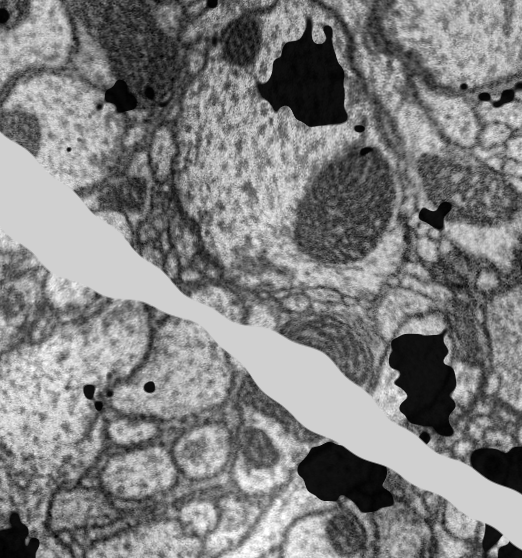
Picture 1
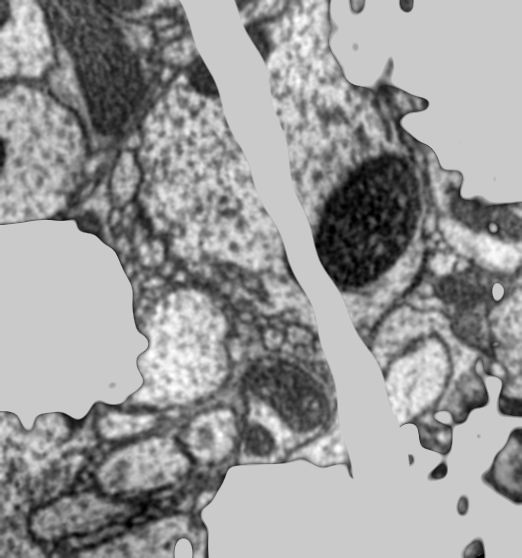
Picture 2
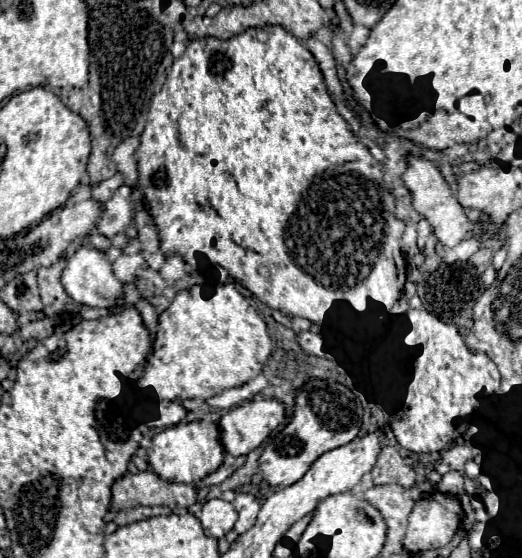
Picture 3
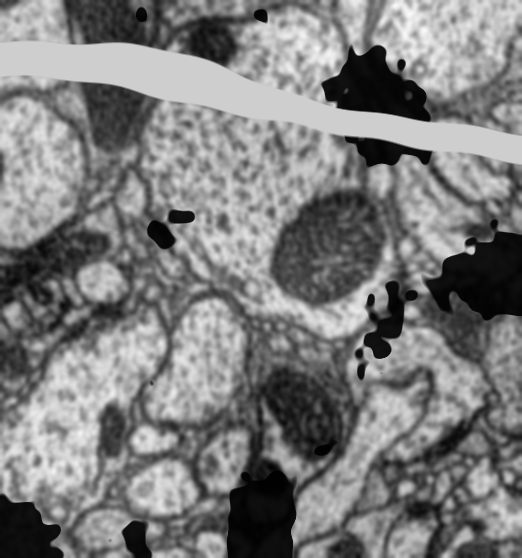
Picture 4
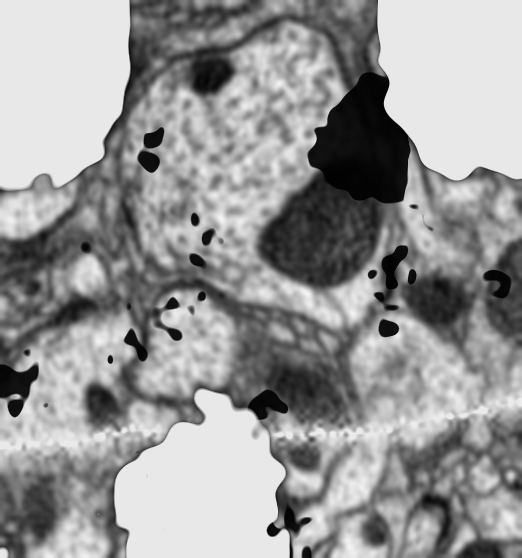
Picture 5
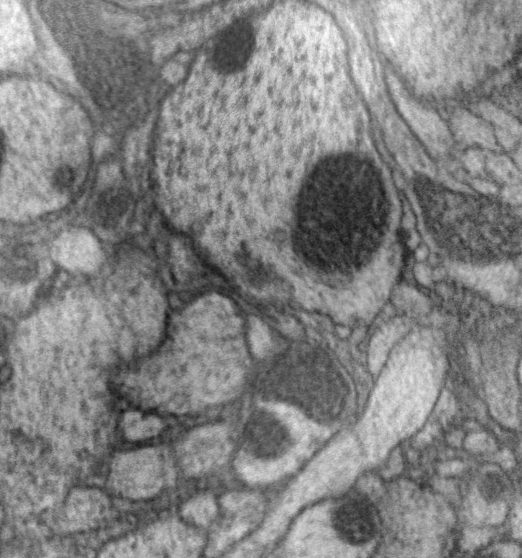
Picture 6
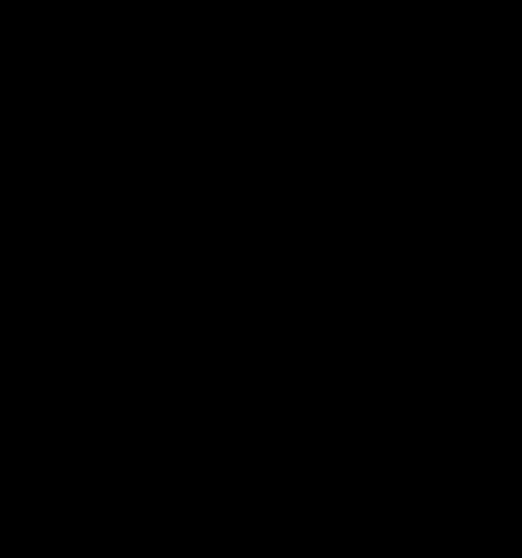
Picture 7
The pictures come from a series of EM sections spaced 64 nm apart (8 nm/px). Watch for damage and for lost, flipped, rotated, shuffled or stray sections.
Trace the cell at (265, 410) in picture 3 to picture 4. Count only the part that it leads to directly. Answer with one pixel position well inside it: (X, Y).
(221, 467)

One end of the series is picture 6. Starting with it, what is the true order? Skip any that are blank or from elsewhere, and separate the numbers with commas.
6, 1, 2, 4, 5, 3

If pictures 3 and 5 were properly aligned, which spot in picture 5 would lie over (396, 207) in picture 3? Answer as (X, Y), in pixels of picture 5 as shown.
(385, 213)

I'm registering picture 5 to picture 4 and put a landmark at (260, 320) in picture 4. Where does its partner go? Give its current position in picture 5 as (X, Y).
(248, 307)

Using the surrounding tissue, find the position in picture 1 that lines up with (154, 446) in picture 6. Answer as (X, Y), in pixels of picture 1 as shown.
(145, 448)

